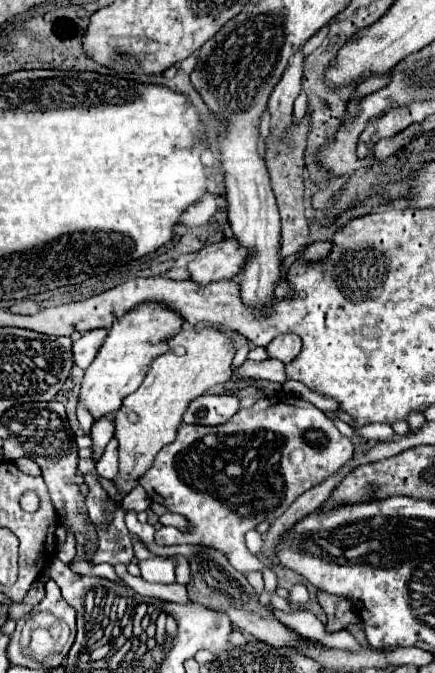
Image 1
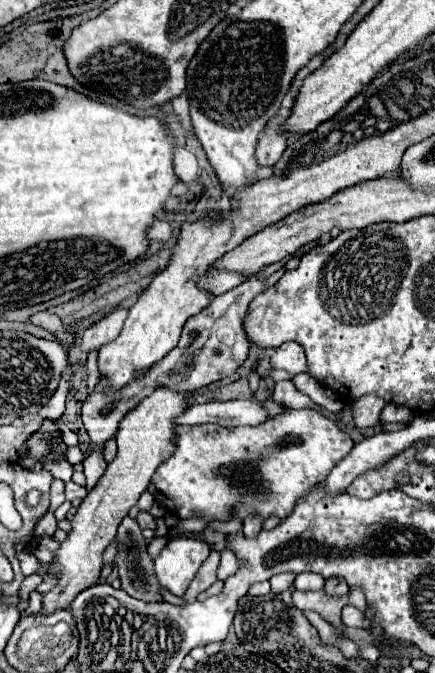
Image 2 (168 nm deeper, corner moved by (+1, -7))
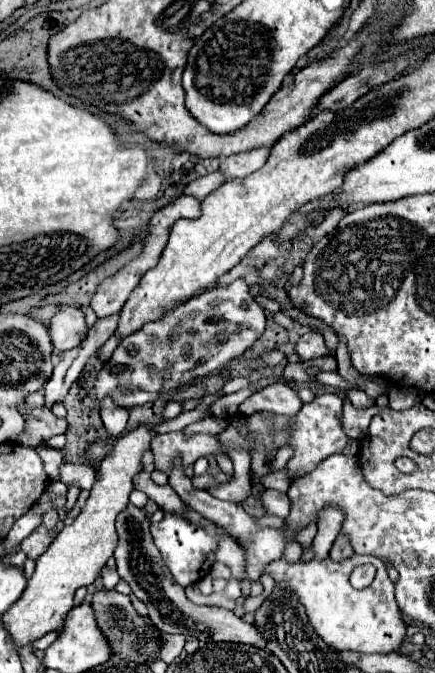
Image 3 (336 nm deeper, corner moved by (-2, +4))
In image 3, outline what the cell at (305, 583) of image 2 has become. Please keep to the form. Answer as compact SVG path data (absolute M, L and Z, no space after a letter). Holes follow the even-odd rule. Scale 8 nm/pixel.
M327 507L319 513L319 531L315 535L313 541L313 551L315 551L315 559L323 559L329 555L329 549L341 529L345 513L339 513L339 509L335 507Z

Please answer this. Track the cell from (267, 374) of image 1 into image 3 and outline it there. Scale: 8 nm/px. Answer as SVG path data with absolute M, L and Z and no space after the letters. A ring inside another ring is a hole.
M355 389L355 391L347 391L347 399L353 403L355 409L367 409L371 405L375 405L375 399L369 397L367 393Z

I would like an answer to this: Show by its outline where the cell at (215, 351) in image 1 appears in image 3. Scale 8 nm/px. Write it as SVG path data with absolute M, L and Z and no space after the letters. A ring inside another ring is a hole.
M139 427L115 441L113 453L101 463L101 473L91 489L85 509L79 513L73 525L65 527L49 545L49 549L37 559L35 573L27 581L23 595L19 597L19 601L15 601L15 605L11 605L11 609L1 615L1 621L7 627L7 635L17 649L33 643L35 639L41 639L49 631L59 629L63 617L73 607L75 591L79 587L91 585L97 579L101 567L113 555L117 545L115 517L129 503L129 493L133 491L131 481L143 469L141 455L145 449L149 449L151 439L153 429Z

